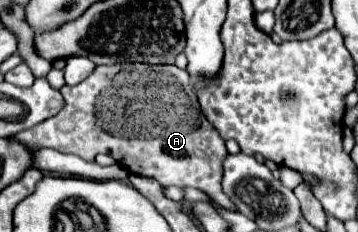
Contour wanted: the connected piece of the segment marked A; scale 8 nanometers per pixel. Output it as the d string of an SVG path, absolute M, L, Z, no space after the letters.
M125 64L125 74L119 72L123 72L119 66L97 66L87 80L69 90L61 90L65 108L57 116L19 132L17 140L33 148L53 148L63 154L77 154L83 160L95 160L97 154L109 154L133 174L155 178L163 186L191 186L203 190L221 206L235 210L219 186L223 176L223 158L227 156L225 142L201 114L187 70L177 66L153 68L147 64Z

